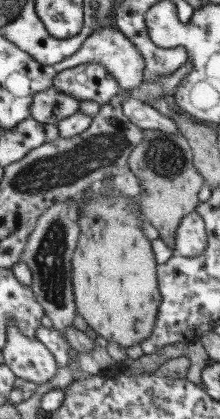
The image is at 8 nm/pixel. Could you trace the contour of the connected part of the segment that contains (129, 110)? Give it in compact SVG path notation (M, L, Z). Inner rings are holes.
M126 99L122 103L122 109L124 109L124 115L144 131L162 131L168 135L182 135L174 119L160 115L150 105L146 105L138 99Z

